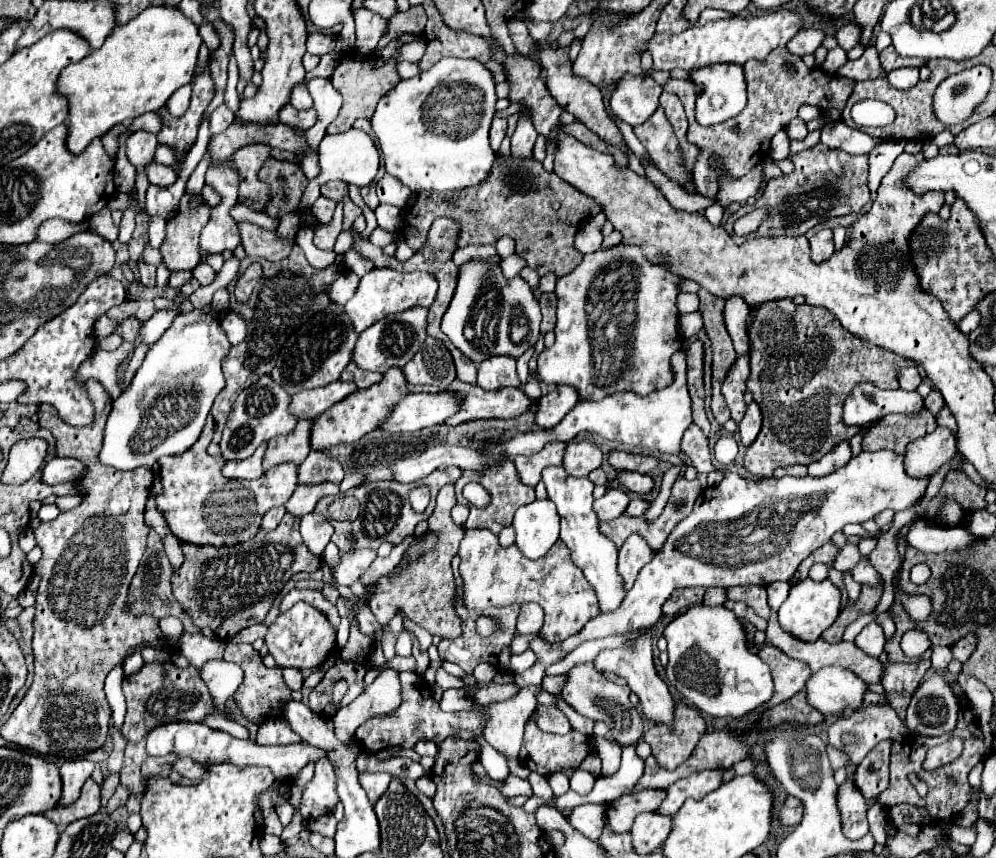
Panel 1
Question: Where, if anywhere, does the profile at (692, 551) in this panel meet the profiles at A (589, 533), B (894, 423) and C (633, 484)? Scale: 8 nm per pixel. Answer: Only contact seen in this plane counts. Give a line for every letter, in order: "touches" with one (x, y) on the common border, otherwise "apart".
A: touches (618, 607)
B: touches (884, 448)
C: apart

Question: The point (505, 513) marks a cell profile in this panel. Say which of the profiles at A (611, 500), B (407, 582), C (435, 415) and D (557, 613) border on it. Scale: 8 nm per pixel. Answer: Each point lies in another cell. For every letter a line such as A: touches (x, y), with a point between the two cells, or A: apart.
A: apart
B: touches (456, 492)
C: apart
D: touches (483, 528)

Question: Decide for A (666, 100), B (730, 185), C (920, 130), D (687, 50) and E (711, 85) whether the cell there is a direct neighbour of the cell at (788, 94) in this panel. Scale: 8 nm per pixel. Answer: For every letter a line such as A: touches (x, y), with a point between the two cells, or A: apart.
A: touches (684, 112)
B: touches (726, 170)
C: touches (852, 91)
D: touches (765, 56)
E: touches (730, 117)

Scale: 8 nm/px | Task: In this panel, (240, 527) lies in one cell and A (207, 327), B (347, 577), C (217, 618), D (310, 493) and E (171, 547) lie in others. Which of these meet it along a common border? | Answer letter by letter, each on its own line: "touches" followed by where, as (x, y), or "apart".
A: touches (191, 446)
B: apart
C: touches (220, 545)
D: touches (291, 495)
E: touches (176, 536)

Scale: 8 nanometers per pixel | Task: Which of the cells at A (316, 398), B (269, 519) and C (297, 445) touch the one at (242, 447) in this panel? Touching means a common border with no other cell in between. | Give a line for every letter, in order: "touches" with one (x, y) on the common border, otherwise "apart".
A: touches (289, 410)
B: apart
C: touches (284, 434)

